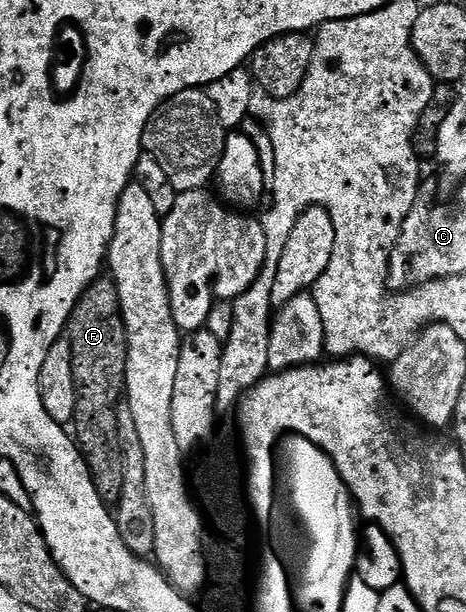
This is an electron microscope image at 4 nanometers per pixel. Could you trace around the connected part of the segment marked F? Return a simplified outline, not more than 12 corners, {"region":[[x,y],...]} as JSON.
{"region":[[112,278],[69,318],[75,442],[102,499],[124,485],[127,333]]}

